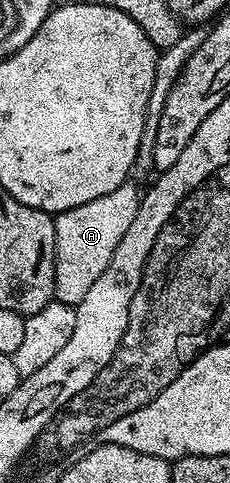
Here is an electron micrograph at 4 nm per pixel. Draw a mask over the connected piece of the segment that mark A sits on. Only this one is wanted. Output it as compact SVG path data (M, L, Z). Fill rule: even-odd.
M126 181L119 189L111 189L111 193L103 193L103 197L87 201L87 205L75 205L75 209L62 211L54 218L57 252L53 293L56 302L76 305L87 297L91 285L95 285L103 269L111 265L119 241L123 241L127 229L131 229L131 221L135 221L135 213L139 213L141 196L133 181Z

